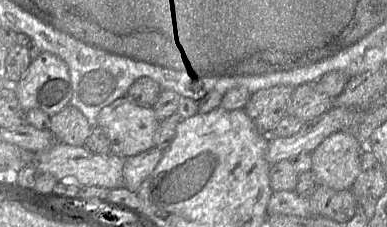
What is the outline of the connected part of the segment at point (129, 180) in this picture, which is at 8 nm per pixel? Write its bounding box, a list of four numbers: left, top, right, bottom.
[123,146,164,192]

